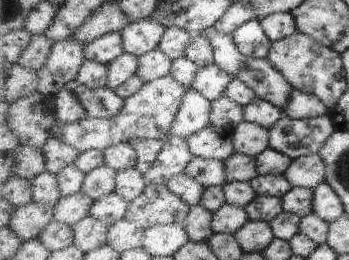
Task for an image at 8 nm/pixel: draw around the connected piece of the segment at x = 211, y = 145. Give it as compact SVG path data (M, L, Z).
M214 125L206 126L188 139L195 156L226 161L236 154L234 135L223 133Z

